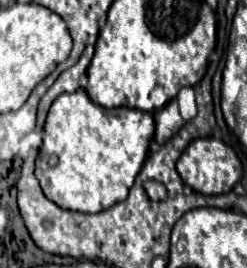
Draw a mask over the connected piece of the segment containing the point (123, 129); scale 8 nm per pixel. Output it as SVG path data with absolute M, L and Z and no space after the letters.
M78 89L74 93L62 93L48 111L48 119L44 125L44 143L36 159L36 179L40 181L44 195L58 207L80 213L100 213L128 197L128 191L134 185L134 179L146 159L154 132L155 121L152 113L130 107L106 109L92 103L84 89Z

